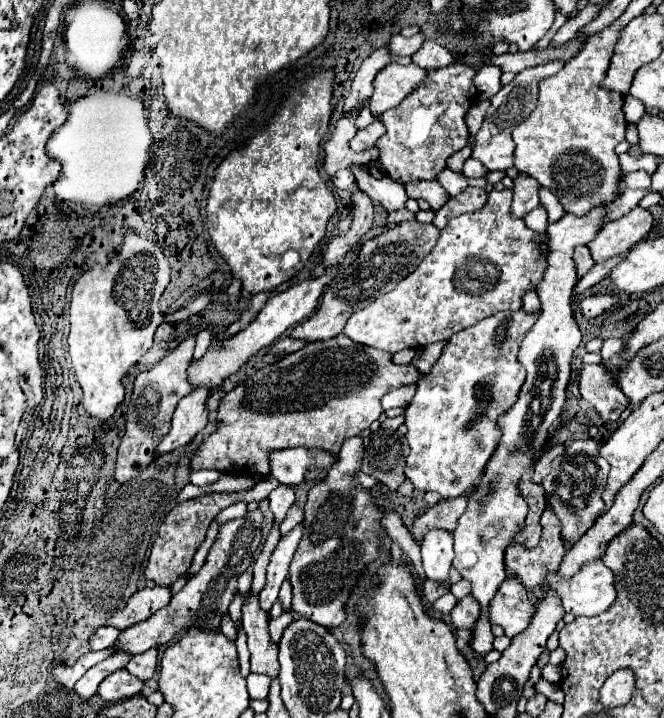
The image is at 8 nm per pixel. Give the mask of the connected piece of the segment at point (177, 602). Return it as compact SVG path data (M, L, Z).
M260 510L248 512L242 520L228 520L226 524L222 524L202 570L194 578L190 578L176 596L172 596L168 606L154 612L148 620L138 622L138 624L126 628L124 632L120 632L118 640L112 646L114 654L126 652L130 656L136 656L136 654L150 650L152 646L170 644L176 636L184 634L190 626L218 628L222 614L228 612L228 604L230 604L234 592L238 590L238 584L236 584L238 574L244 572L252 564L252 558L254 558L252 554L256 552L256 548L262 540L260 526L262 526Z

